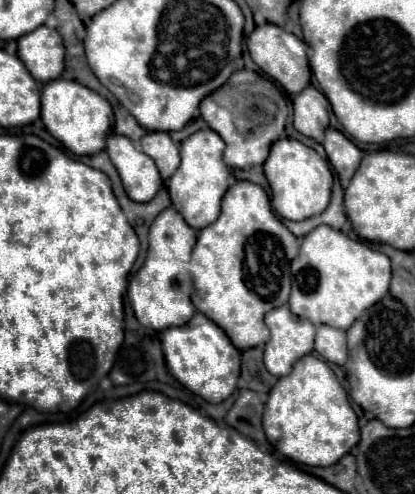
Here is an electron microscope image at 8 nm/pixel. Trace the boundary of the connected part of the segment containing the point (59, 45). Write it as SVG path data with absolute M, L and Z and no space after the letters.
M41 25L31 31L31 35L19 37L17 45L19 59L25 63L25 67L37 81L47 83L61 77L65 49L61 35L55 29Z

